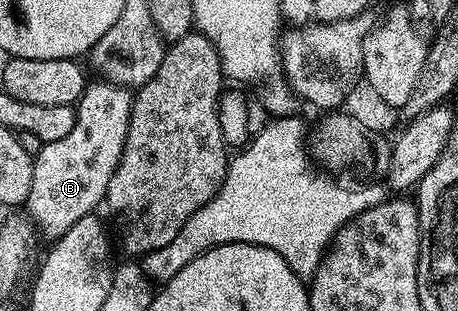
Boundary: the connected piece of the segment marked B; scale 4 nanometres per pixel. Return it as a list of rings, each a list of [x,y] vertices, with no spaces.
[[[103,79],[97,82],[97,85],[89,84],[75,104],[74,128],[63,139],[41,144],[38,155],[32,158],[32,182],[26,202],[26,213],[41,238],[55,239],[66,235],[66,231],[70,231],[70,227],[74,227],[78,219],[93,216],[97,212],[96,208],[99,205],[101,208],[102,202],[107,198],[110,179],[114,179],[114,171],[122,159],[130,127],[133,94],[123,85],[113,85],[112,82]]]

